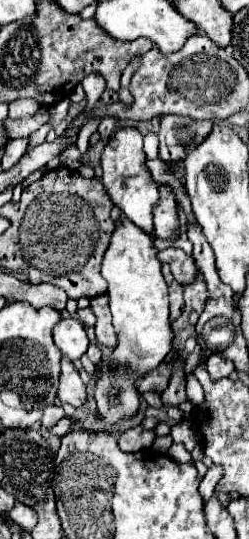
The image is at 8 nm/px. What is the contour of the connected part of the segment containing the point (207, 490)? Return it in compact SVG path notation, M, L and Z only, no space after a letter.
M212 464L200 482L200 494L204 500L208 500L214 494L214 488L216 488L220 476L222 476L222 468L218 468L218 464Z

